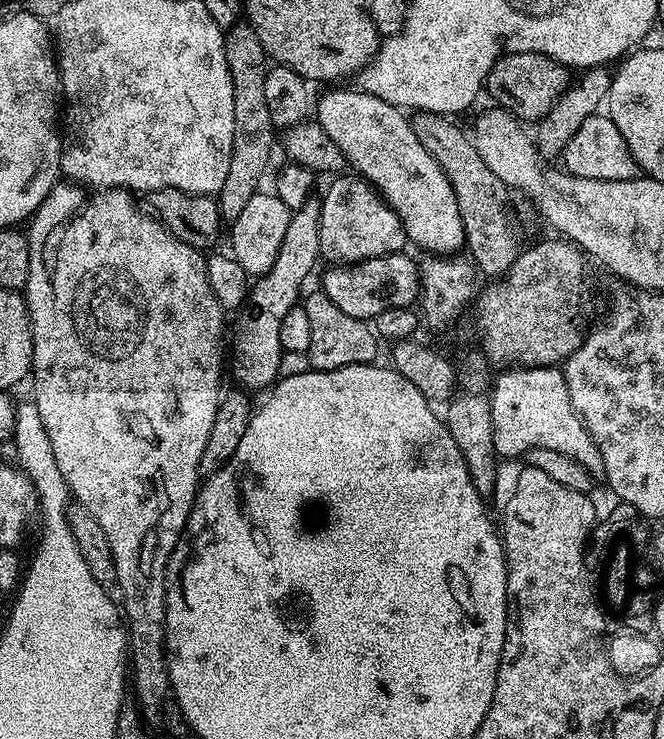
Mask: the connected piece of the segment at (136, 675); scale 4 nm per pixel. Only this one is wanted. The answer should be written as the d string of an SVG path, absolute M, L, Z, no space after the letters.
M57 182L26 228L30 246L30 274L28 281L24 283L22 295L28 303L28 317L32 323L30 400L38 410L38 418L42 418L42 426L46 426L46 434L50 434L50 447L54 450L58 470L62 470L62 478L68 484L69 493L74 497L75 503L86 506L86 510L94 514L98 526L102 526L102 531L106 534L106 542L110 542L110 554L114 554L116 567L116 584L124 595L122 616L126 621L128 635L130 688L131 691L132 688L136 691L135 703L145 721L156 722L161 719L161 713L170 696L168 657L164 646L166 572L172 552L188 524L188 515L192 513L192 506L196 503L202 450L206 450L206 438L210 438L210 426L214 426L216 408L222 399L220 367L224 364L224 352L220 347L223 344L225 347L226 344L226 313L218 298L214 298L214 290L210 290L210 282L206 278L206 260L201 249L191 248L186 242L182 242L159 219L147 220L143 210L136 205L137 197L125 189L96 190L88 194L92 196L84 196L84 192L85 189L75 182Z

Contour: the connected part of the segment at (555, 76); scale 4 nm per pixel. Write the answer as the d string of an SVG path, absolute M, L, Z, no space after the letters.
M509 52L494 62L488 72L486 92L506 112L511 112L521 122L539 122L552 109L554 102L566 91L570 72L565 65L537 52Z

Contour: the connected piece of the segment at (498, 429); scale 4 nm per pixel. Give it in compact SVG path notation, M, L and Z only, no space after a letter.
M508 366L503 369L500 377L495 377L490 388L492 402L492 433L497 457L523 457L531 448L542 450L558 450L558 454L566 454L566 458L574 458L578 466L586 466L593 478L603 477L604 463L602 450L594 442L594 438L586 430L580 416L570 402L570 390L566 390L566 378L559 367L526 368L523 366Z

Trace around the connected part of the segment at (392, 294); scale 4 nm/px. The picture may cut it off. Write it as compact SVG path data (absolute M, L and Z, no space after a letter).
M391 252L389 256L362 260L358 264L328 266L324 272L322 291L326 294L326 298L330 298L330 302L334 302L334 306L338 306L338 310L350 314L350 318L371 321L387 308L407 308L417 303L420 295L420 270L417 261L415 259L412 261L408 254Z

